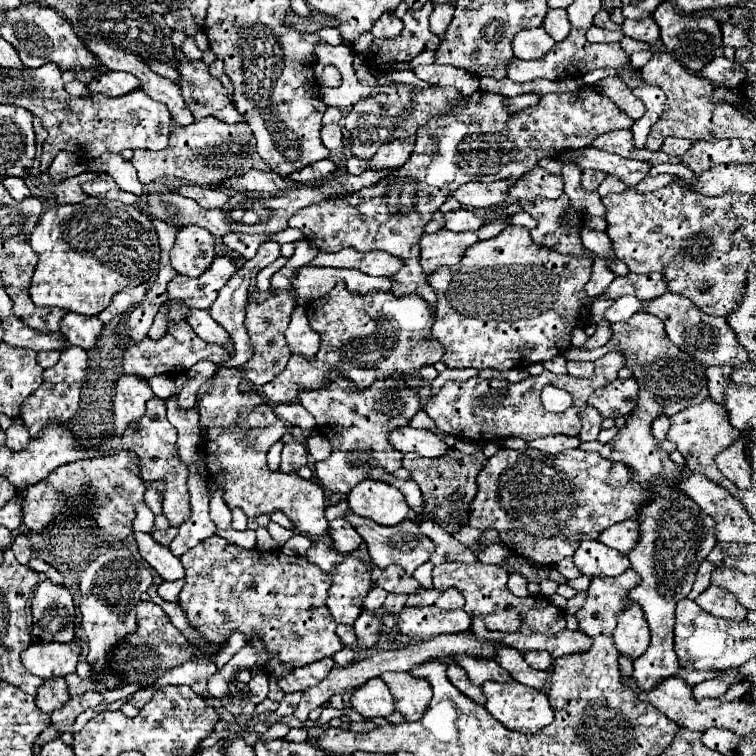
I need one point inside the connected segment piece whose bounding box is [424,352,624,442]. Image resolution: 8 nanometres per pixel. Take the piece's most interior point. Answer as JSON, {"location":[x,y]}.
{"location":[479,409]}

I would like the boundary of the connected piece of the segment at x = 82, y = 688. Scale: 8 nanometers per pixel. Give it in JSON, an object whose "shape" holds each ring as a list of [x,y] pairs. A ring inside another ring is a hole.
{"shape":[[[70,673],[65,677],[66,682],[68,682],[68,692],[72,696],[82,696],[84,692],[90,692],[90,690],[100,690],[98,688],[98,682],[94,682],[92,678],[88,680],[82,680],[78,674]]]}

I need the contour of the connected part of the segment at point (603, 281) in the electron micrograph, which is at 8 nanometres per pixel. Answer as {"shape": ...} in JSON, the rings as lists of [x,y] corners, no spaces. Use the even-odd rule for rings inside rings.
{"shape":[[[596,256],[594,266],[592,266],[592,276],[590,276],[588,284],[586,284],[586,296],[600,296],[602,292],[606,292],[606,288],[610,286],[610,282],[616,278],[616,274],[610,272],[606,268],[606,264],[608,264],[606,260],[602,260],[602,258]]]}

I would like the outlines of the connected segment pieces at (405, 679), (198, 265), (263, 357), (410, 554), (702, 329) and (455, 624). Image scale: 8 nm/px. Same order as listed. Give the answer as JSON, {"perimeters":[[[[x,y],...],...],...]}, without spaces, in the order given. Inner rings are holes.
{"perimeters":[[[[386,672],[386,676],[380,678],[394,696],[394,710],[400,712],[406,722],[416,722],[424,716],[432,700],[432,688],[426,680],[412,678],[408,672]]],[[[184,226],[178,230],[176,244],[172,248],[172,266],[178,274],[198,278],[206,268],[210,268],[216,258],[214,252],[216,238],[200,226]]],[[[250,292],[250,302],[246,306],[244,326],[246,326],[250,340],[252,340],[252,346],[254,346],[254,358],[242,366],[242,372],[250,384],[262,386],[268,380],[274,380],[274,376],[278,376],[286,368],[286,362],[290,358],[290,350],[288,350],[288,344],[284,338],[284,330],[288,328],[290,314],[296,308],[296,300],[288,292],[278,292],[278,294],[272,294],[260,306],[252,300],[252,296],[254,296],[254,292]]],[[[348,512],[346,514],[346,520],[356,528],[356,532],[364,538],[366,546],[368,546],[368,552],[372,556],[372,562],[378,566],[378,568],[388,568],[390,564],[398,564],[406,570],[406,574],[412,574],[420,564],[428,562],[430,560],[430,554],[434,552],[434,544],[424,538],[418,530],[418,524],[412,522],[412,520],[404,520],[396,526],[380,526],[372,520],[366,520],[366,518],[360,518],[356,516],[354,512]]],[[[666,292],[666,294],[650,300],[646,304],[646,312],[658,316],[664,322],[664,330],[666,330],[668,338],[684,352],[690,352],[690,356],[700,360],[704,366],[726,364],[732,368],[740,368],[742,364],[748,362],[748,352],[738,344],[736,334],[728,326],[726,318],[714,318],[714,316],[704,314],[702,310],[698,310],[692,304],[692,300],[688,300],[680,294]]],[[[436,606],[426,608],[402,608],[398,614],[398,630],[410,638],[432,638],[436,634],[464,632],[470,628],[470,616],[464,610],[440,610]]]]}

